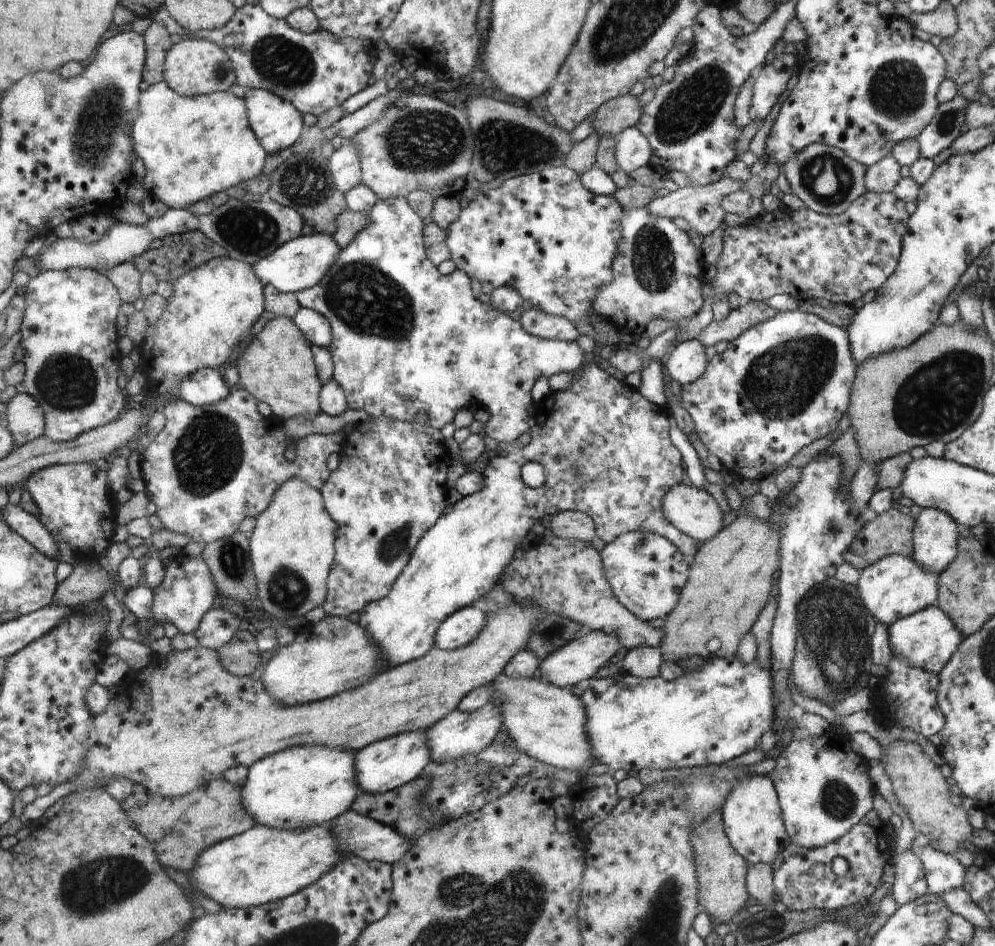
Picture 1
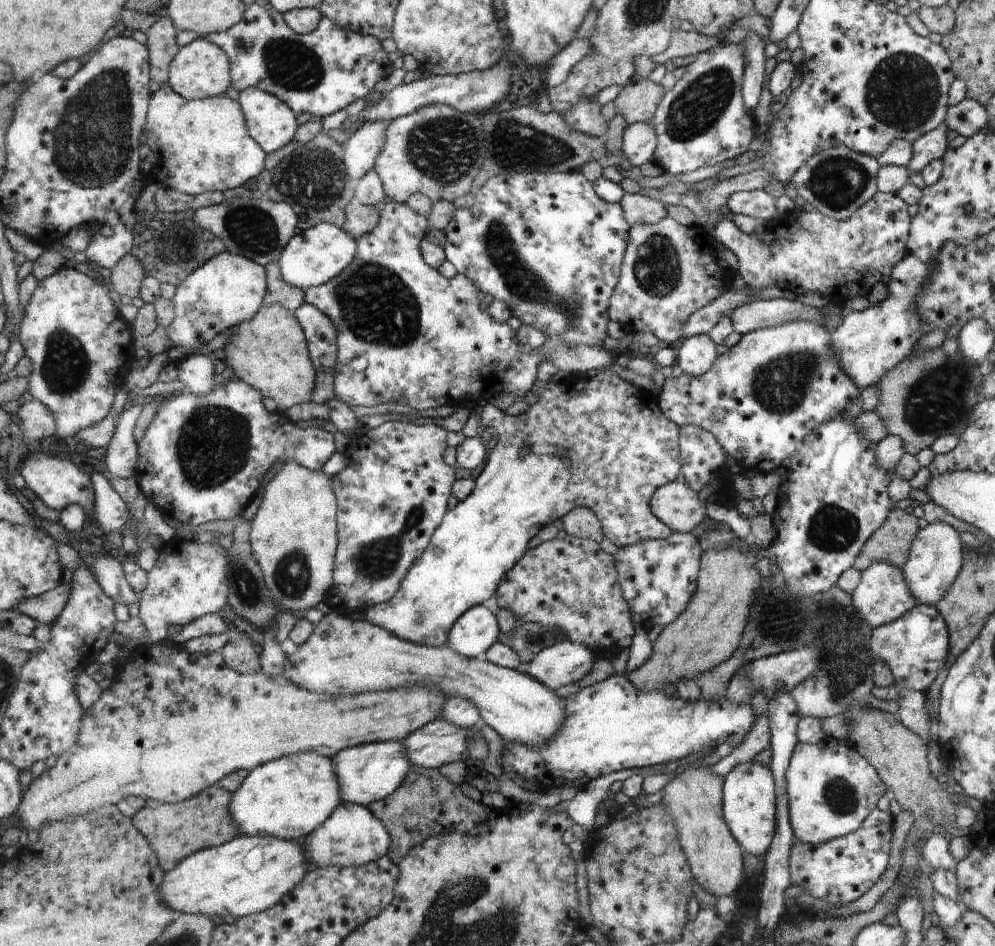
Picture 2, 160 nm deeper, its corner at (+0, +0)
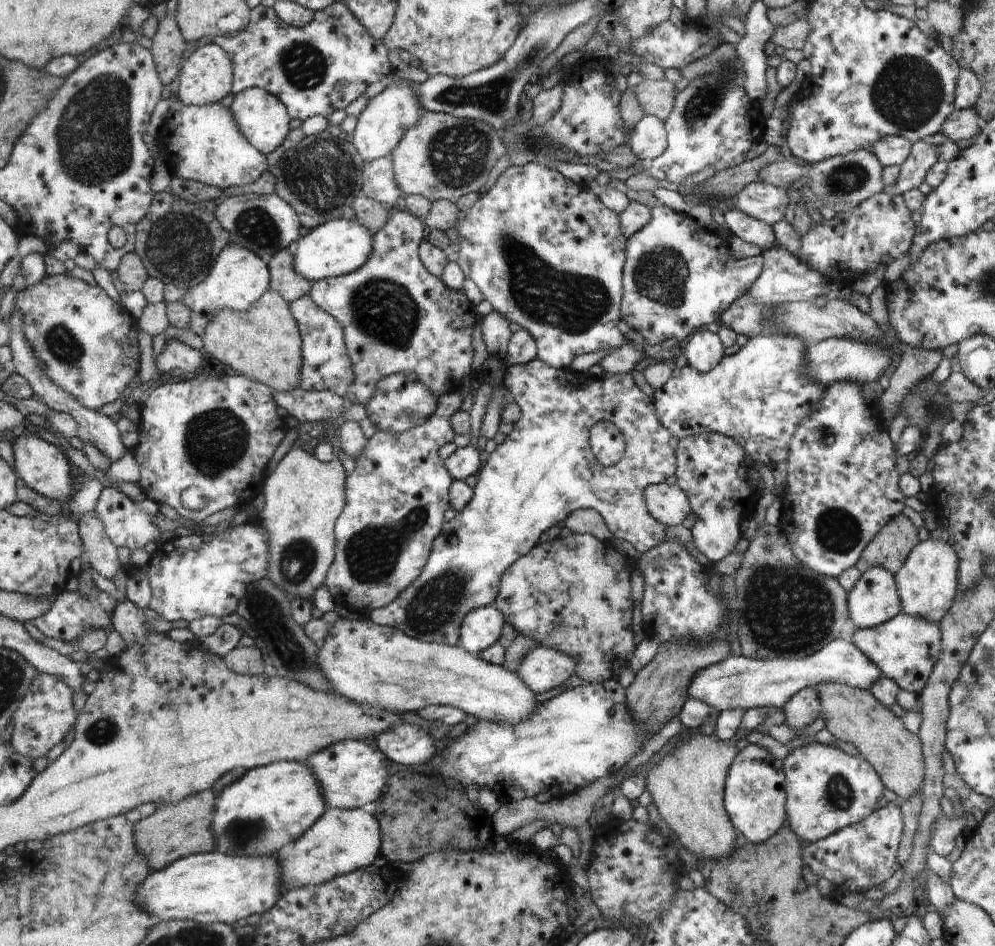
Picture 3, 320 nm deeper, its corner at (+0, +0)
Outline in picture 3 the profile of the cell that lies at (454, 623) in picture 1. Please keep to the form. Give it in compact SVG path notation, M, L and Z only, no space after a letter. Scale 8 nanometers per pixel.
M485 606L474 609L461 624L459 646L479 655L501 638L505 617L497 608Z

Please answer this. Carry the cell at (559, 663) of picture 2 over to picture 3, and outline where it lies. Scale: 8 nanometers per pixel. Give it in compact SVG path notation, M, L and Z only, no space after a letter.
M536 646L524 655L516 674L536 695L566 682L574 672L574 665L576 663L570 655Z

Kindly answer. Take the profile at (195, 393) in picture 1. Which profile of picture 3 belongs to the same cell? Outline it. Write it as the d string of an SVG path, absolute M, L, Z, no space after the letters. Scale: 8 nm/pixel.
M168 338L156 363L159 373L166 374L176 368L182 368L190 377L200 373L198 368L200 364L206 364L206 359L205 354L200 354L198 349L190 348L189 345L176 338Z

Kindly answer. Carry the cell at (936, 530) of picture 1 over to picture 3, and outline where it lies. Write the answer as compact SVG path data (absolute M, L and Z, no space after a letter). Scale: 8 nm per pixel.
M930 536L928 540L917 545L896 574L897 591L901 597L901 612L940 624L953 608L958 595L958 565L960 562L956 551L943 538L934 540Z

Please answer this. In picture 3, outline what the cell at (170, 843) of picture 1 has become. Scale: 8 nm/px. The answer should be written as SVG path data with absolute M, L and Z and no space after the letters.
M211 788L206 789L201 793L195 792L176 804L157 805L157 809L148 818L136 824L137 849L149 863L152 872L165 869L182 857L216 850L212 829L215 804L216 793Z

